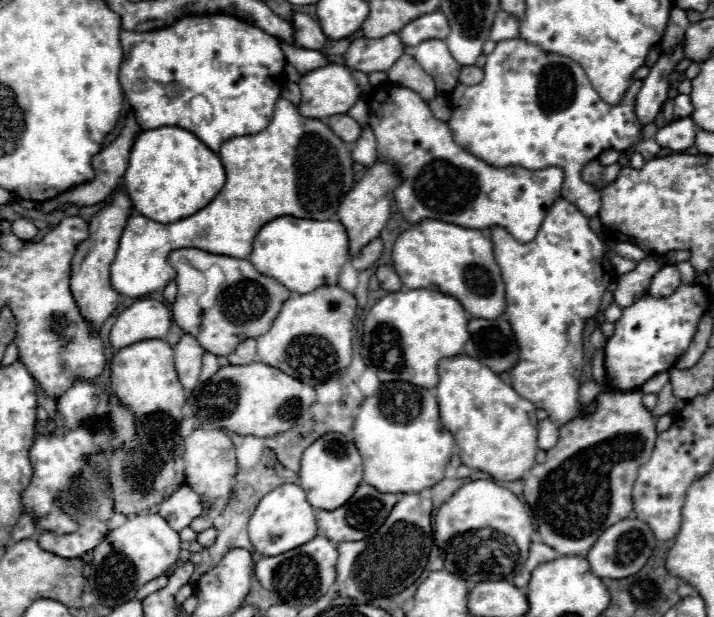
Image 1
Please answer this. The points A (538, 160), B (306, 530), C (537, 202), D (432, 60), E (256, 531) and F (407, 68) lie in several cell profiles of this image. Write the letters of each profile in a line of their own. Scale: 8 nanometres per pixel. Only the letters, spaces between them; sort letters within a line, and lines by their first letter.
A
B E
C
D
F

